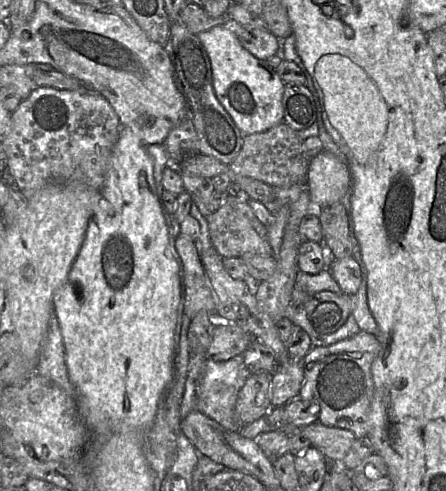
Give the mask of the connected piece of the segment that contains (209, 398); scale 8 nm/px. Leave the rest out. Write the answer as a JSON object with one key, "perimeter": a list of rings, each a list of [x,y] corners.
{"perimeter":[[[236,355],[226,361],[214,361],[208,358],[203,364],[201,381],[197,386],[197,411],[228,430],[240,431],[241,425],[235,406],[238,394],[250,374],[242,355]]]}

